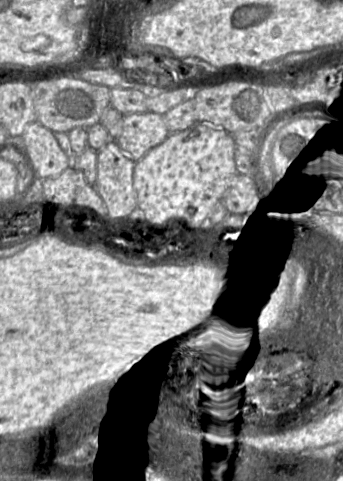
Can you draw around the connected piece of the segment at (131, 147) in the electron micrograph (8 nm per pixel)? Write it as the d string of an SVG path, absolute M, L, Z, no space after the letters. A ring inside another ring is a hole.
M146 111L123 116L122 131L116 143L126 157L136 162L168 135L163 115Z

